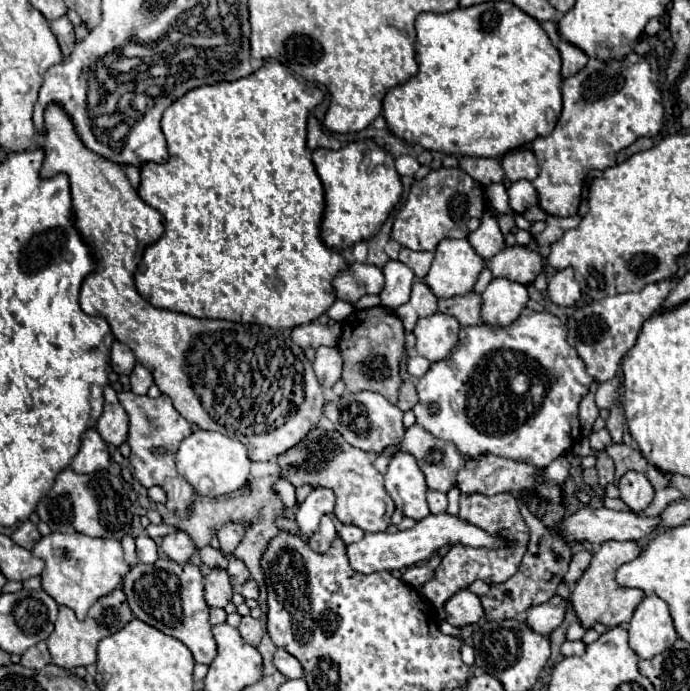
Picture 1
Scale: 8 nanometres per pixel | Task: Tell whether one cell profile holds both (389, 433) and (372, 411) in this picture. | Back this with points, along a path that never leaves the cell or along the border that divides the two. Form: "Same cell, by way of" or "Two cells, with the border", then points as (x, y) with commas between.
Same cell, by way of (381, 421)

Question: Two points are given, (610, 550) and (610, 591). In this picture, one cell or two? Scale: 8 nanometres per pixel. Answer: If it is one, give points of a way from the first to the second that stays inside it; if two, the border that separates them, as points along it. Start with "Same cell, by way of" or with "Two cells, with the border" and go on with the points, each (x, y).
Same cell, by way of (611, 571)

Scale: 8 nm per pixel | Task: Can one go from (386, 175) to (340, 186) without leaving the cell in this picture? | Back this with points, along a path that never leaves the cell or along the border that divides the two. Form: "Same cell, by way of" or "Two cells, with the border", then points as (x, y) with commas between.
Same cell, by way of (352, 188), (345, 195)

